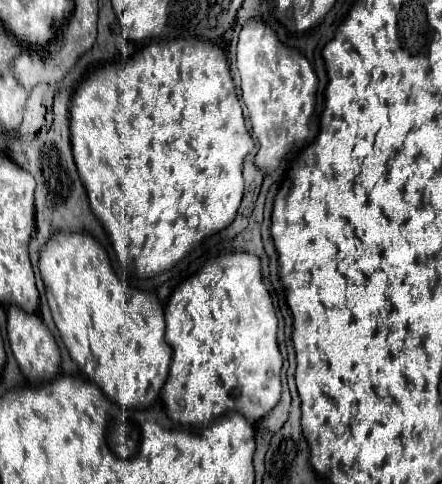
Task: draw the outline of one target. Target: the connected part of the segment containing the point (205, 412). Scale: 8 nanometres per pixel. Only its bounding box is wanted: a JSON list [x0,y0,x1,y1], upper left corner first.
[162,251,282,425]

